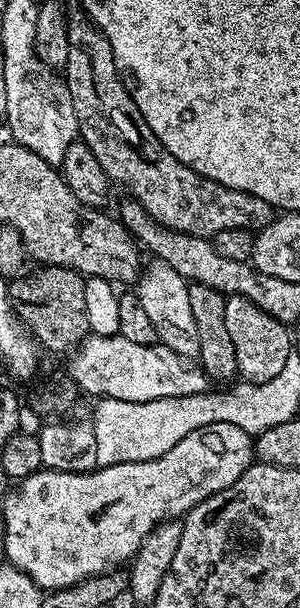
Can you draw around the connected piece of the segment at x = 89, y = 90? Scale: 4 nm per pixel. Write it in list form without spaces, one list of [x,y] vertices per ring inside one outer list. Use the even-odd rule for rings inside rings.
[[[79,16],[67,25],[66,31],[68,60],[64,67],[64,81],[76,112],[78,138],[92,148],[111,183],[127,186],[129,197],[146,209],[152,221],[194,238],[213,239],[216,232],[232,228],[257,232],[272,224],[276,208],[268,204],[268,200],[208,180],[180,164],[180,160],[156,140],[152,128],[148,128],[144,116],[140,116],[140,108],[136,108],[132,96],[126,91],[122,75],[114,67],[108,40],[93,22]]]

